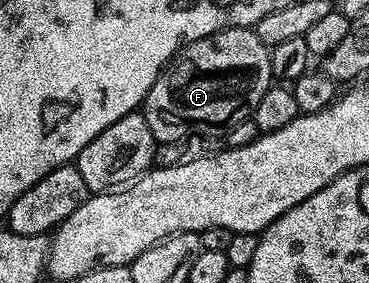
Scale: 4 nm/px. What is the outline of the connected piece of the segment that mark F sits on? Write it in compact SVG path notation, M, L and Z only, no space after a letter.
M248 26L220 30L203 40L182 46L174 54L173 61L162 70L155 84L151 84L143 103L147 128L151 128L154 139L157 142L174 142L196 134L225 136L233 126L252 119L255 104L263 100L263 92L267 92L274 81L269 52L270 47L259 40L256 29Z

